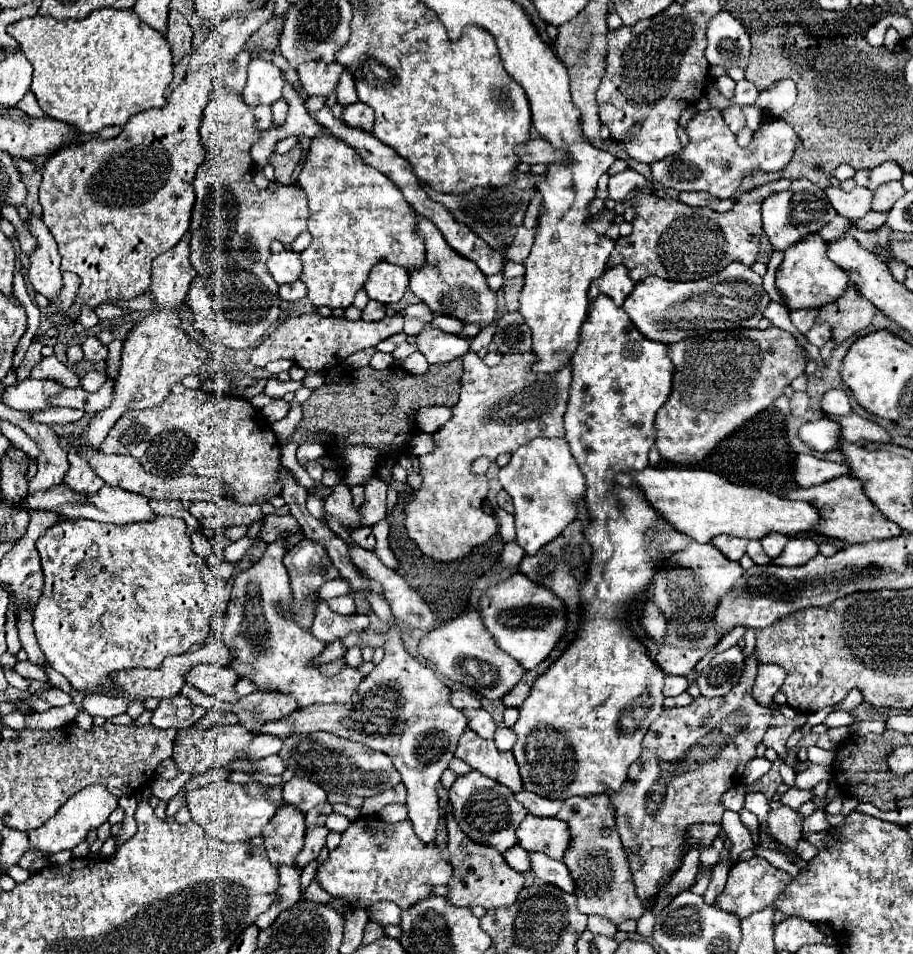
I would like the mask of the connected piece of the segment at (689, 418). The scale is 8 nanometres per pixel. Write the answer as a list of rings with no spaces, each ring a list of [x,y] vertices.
[[[767,327],[763,331],[759,329],[733,329],[733,331],[711,331],[703,337],[693,337],[693,339],[685,339],[685,341],[679,341],[679,343],[671,343],[669,345],[669,357],[671,361],[675,363],[675,377],[673,377],[673,393],[671,397],[667,399],[667,403],[659,409],[657,413],[657,419],[655,419],[655,425],[657,425],[657,441],[655,445],[659,447],[661,451],[661,457],[671,461],[671,463],[681,463],[681,465],[689,465],[689,463],[697,463],[701,461],[705,455],[709,455],[721,439],[725,439],[727,435],[731,435],[735,429],[739,429],[745,421],[749,421],[751,417],[755,417],[757,413],[761,413],[763,409],[767,409],[769,405],[773,405],[773,401],[783,393],[783,387],[791,385],[791,381],[799,375],[803,375],[805,371],[805,365],[809,361],[809,355],[807,351],[801,349],[799,341],[795,335],[783,331],[783,329],[777,329],[777,327]]]

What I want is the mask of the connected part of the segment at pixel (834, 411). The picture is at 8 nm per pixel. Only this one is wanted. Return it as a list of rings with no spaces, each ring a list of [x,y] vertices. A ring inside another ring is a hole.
[[[831,389],[831,391],[823,393],[821,409],[827,415],[847,415],[847,413],[851,413],[849,399],[847,399],[845,391],[841,391],[841,389]]]

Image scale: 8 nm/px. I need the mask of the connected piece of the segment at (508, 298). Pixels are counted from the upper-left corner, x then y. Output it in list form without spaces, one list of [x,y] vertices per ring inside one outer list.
[[[515,277],[505,281],[503,291],[505,291],[505,307],[507,311],[517,311],[519,309],[519,293],[523,287],[523,277]]]

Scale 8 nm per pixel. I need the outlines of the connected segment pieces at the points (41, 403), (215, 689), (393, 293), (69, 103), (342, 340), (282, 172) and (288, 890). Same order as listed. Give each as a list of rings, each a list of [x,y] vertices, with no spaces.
[[[25,379],[17,385],[5,387],[1,393],[1,401],[17,411],[35,411],[35,409],[47,409],[47,399],[51,395],[57,395],[61,391],[61,385],[55,381],[37,381],[37,379]]]
[[[195,665],[187,675],[187,683],[197,687],[199,691],[215,697],[215,701],[237,703],[241,697],[235,693],[237,675],[229,667],[221,665]]]
[[[383,261],[371,269],[369,279],[365,283],[365,291],[369,299],[389,305],[397,303],[403,297],[407,285],[409,285],[409,273],[399,265],[389,265]]]
[[[97,9],[85,19],[55,21],[53,17],[29,17],[7,27],[7,33],[15,37],[25,53],[27,61],[33,65],[31,91],[37,97],[39,107],[47,117],[63,121],[75,127],[79,133],[99,133],[107,125],[125,125],[131,115],[153,107],[165,107],[165,91],[173,79],[171,49],[165,37],[149,29],[133,9]]]
[[[317,311],[303,313],[299,317],[285,319],[275,333],[271,333],[267,339],[263,339],[253,351],[251,351],[251,363],[255,367],[265,367],[269,361],[275,359],[291,359],[295,365],[303,369],[323,371],[327,373],[335,365],[341,365],[351,353],[375,347],[379,341],[401,333],[403,331],[403,311],[397,311],[393,317],[385,317],[381,321],[367,323],[363,319],[349,321],[343,317],[323,317]]]
[[[295,145],[289,153],[285,155],[279,155],[275,153],[269,163],[273,165],[275,169],[275,181],[283,183],[283,185],[293,185],[295,183],[295,167],[299,165],[301,161],[301,147]]]
[[[281,865],[279,867],[279,891],[277,899],[273,901],[273,907],[265,911],[265,915],[259,915],[255,919],[255,925],[259,929],[269,927],[275,917],[285,911],[287,907],[293,907],[301,899],[301,871],[297,871],[297,865]]]

